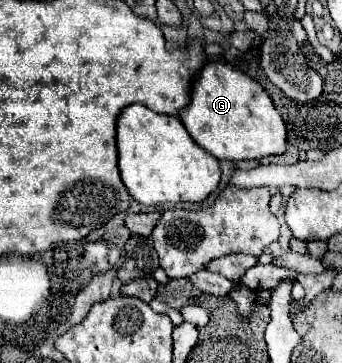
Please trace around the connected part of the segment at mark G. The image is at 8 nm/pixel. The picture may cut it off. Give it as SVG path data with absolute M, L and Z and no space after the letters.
M208 63L192 87L192 101L180 113L190 137L216 159L242 161L282 155L286 151L286 123L270 95L258 81L226 63Z

